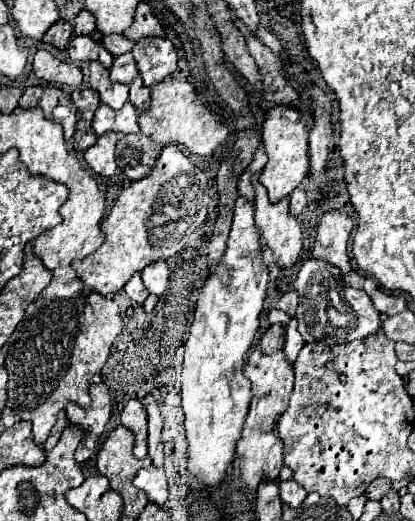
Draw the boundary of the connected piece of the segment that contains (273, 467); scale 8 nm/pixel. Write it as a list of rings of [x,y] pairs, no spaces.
[[[273,324],[261,336],[259,346],[253,348],[253,354],[249,356],[249,360],[245,364],[245,376],[253,384],[253,400],[251,400],[249,414],[247,414],[247,420],[245,420],[243,430],[241,430],[241,438],[237,442],[237,456],[241,460],[241,476],[243,476],[245,484],[249,486],[249,490],[257,490],[257,486],[261,484],[263,478],[277,480],[279,478],[279,470],[283,468],[283,442],[281,442],[281,438],[277,434],[277,420],[283,414],[283,410],[287,410],[289,396],[291,396],[291,390],[293,390],[293,364],[287,360],[287,356],[283,352],[283,346],[285,346],[283,336],[285,336],[285,326]]]

